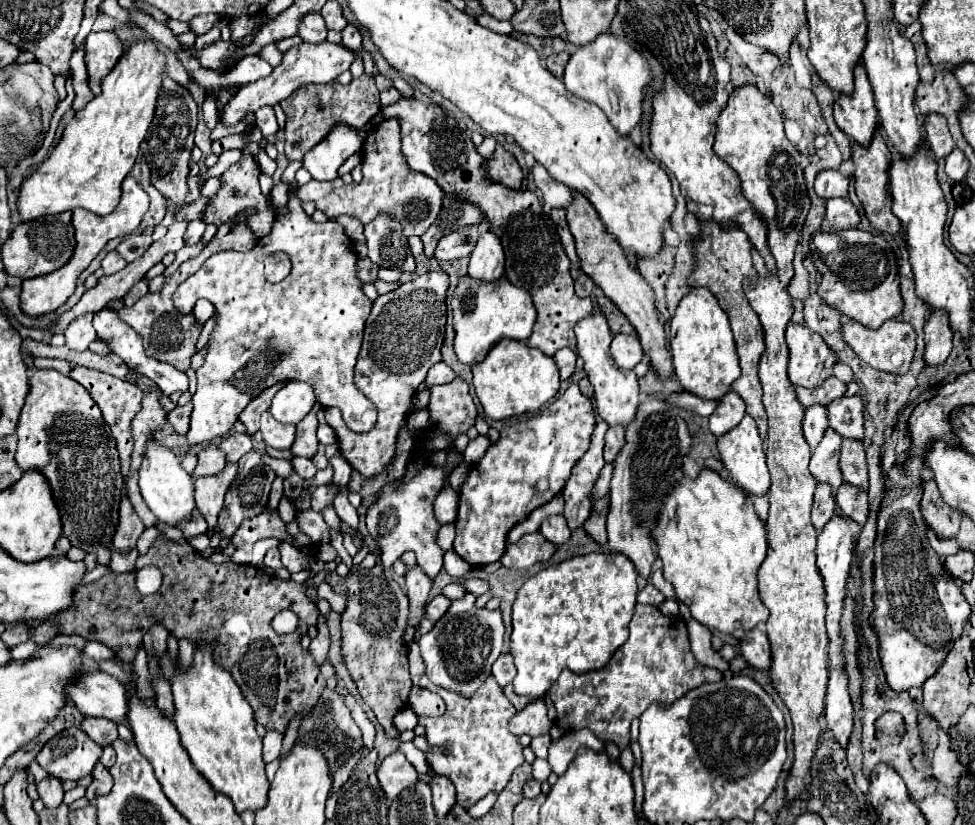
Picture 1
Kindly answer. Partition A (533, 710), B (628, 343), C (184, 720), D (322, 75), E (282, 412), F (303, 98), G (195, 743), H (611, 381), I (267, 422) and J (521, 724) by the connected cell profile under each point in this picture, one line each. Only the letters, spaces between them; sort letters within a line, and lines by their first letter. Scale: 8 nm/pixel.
A J
B
C G
D
E
F
H
I

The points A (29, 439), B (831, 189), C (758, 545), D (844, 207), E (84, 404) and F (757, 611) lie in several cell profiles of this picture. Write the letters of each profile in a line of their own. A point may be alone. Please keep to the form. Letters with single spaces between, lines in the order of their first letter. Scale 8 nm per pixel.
A E
B
C F
D

